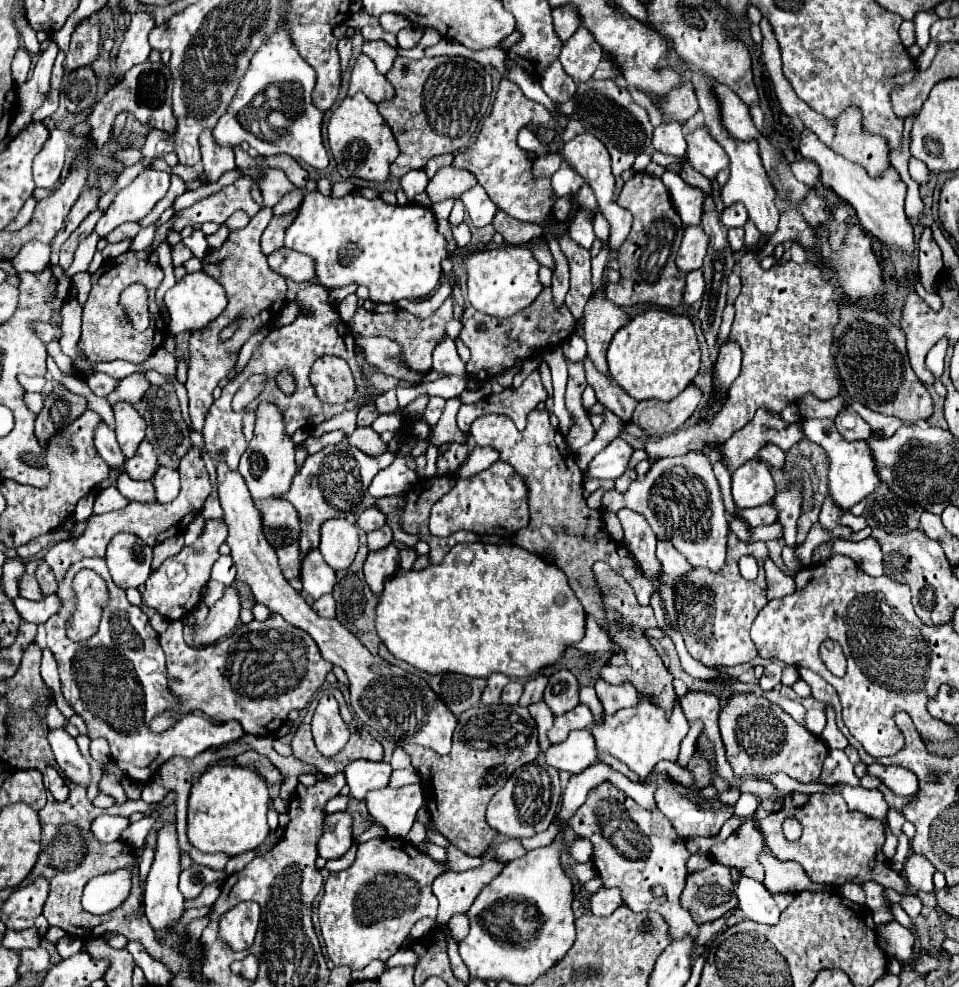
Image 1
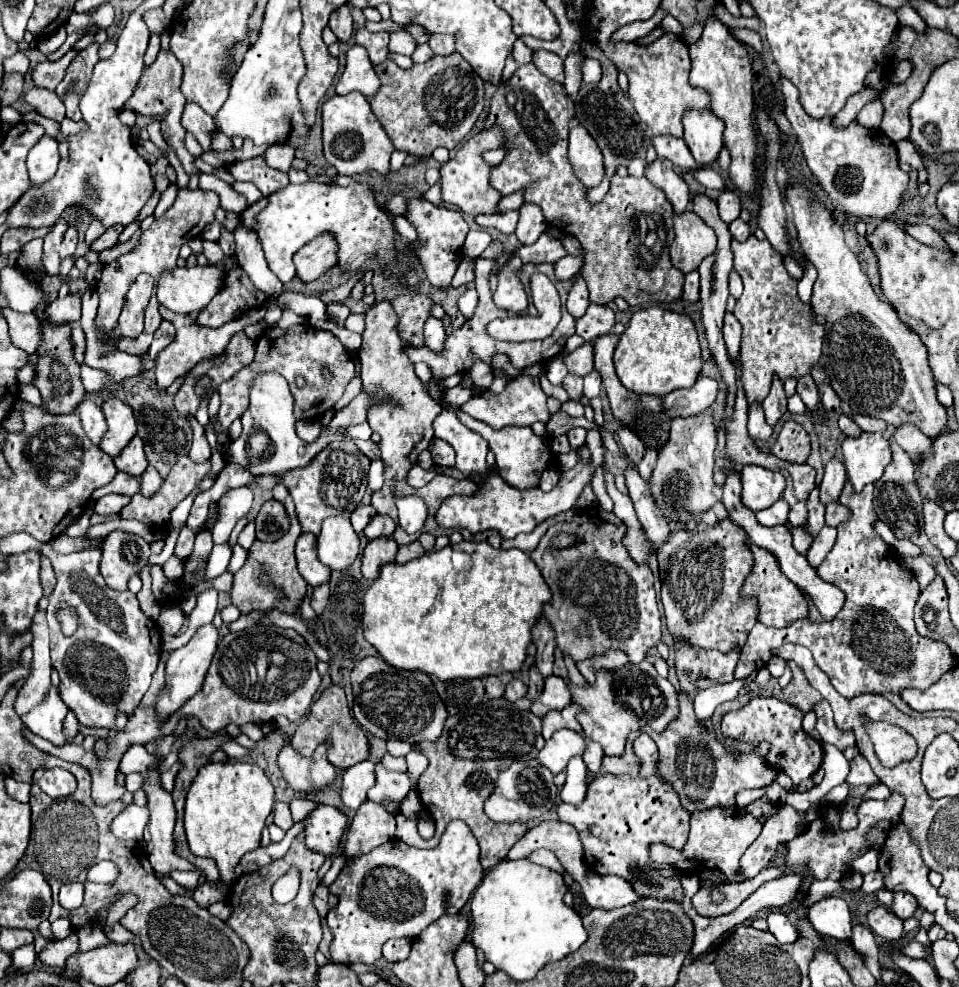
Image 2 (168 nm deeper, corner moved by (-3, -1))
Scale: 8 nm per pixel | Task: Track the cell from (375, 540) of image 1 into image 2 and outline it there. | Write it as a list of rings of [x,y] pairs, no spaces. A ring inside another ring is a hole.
[[[375,516],[375,520],[371,520],[371,524],[367,524],[367,528],[363,530],[365,536],[369,540],[379,538],[379,536],[391,536],[395,530],[395,522],[389,516]]]

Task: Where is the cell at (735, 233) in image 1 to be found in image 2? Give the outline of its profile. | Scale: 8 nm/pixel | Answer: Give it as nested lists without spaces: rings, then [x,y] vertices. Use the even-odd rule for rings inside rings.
[[[741,218],[733,220],[733,222],[729,224],[729,230],[731,230],[731,236],[733,236],[735,240],[739,240],[739,242],[743,242],[743,240],[747,240],[747,238],[751,236],[751,228],[749,228],[749,224],[743,222]]]

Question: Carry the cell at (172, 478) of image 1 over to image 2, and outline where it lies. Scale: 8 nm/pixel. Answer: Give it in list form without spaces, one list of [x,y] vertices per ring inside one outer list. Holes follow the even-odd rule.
[[[147,466],[147,470],[139,478],[139,484],[141,484],[141,490],[139,492],[143,496],[153,496],[159,490],[159,486],[163,484],[163,478],[157,474],[157,470],[153,466]]]

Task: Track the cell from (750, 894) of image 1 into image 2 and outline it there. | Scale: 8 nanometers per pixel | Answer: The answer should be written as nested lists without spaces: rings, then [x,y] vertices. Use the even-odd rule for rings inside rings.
[[[771,910],[771,912],[767,912],[765,918],[767,918],[767,922],[769,922],[769,932],[771,932],[781,944],[793,944],[793,942],[799,938],[795,926],[789,922],[789,918],[787,918],[783,912]]]

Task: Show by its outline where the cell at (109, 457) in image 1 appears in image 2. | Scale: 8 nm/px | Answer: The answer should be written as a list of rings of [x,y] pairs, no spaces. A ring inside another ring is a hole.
[[[81,400],[81,404],[77,404],[75,414],[81,418],[81,426],[87,432],[87,436],[93,440],[93,444],[99,444],[103,434],[107,432],[107,424],[103,420],[103,412],[101,408],[91,402],[91,400]]]

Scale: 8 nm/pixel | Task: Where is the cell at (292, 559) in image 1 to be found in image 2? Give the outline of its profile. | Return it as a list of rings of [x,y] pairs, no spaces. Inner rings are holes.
[[[281,482],[275,484],[273,498],[279,500],[281,504],[285,504],[289,520],[291,520],[291,528],[289,528],[287,536],[283,536],[277,542],[259,542],[259,540],[255,540],[253,546],[249,548],[247,560],[245,560],[243,568],[233,576],[233,586],[231,586],[231,602],[239,608],[241,614],[251,614],[255,610],[261,610],[261,612],[279,610],[283,614],[295,614],[297,610],[301,610],[301,602],[307,596],[307,582],[297,572],[297,562],[295,562],[295,542],[301,534],[301,526],[299,526],[299,520],[297,520],[295,508],[293,508],[293,500],[289,496],[285,484],[281,484]],[[261,574],[269,576],[267,586],[263,586],[259,582]]]

